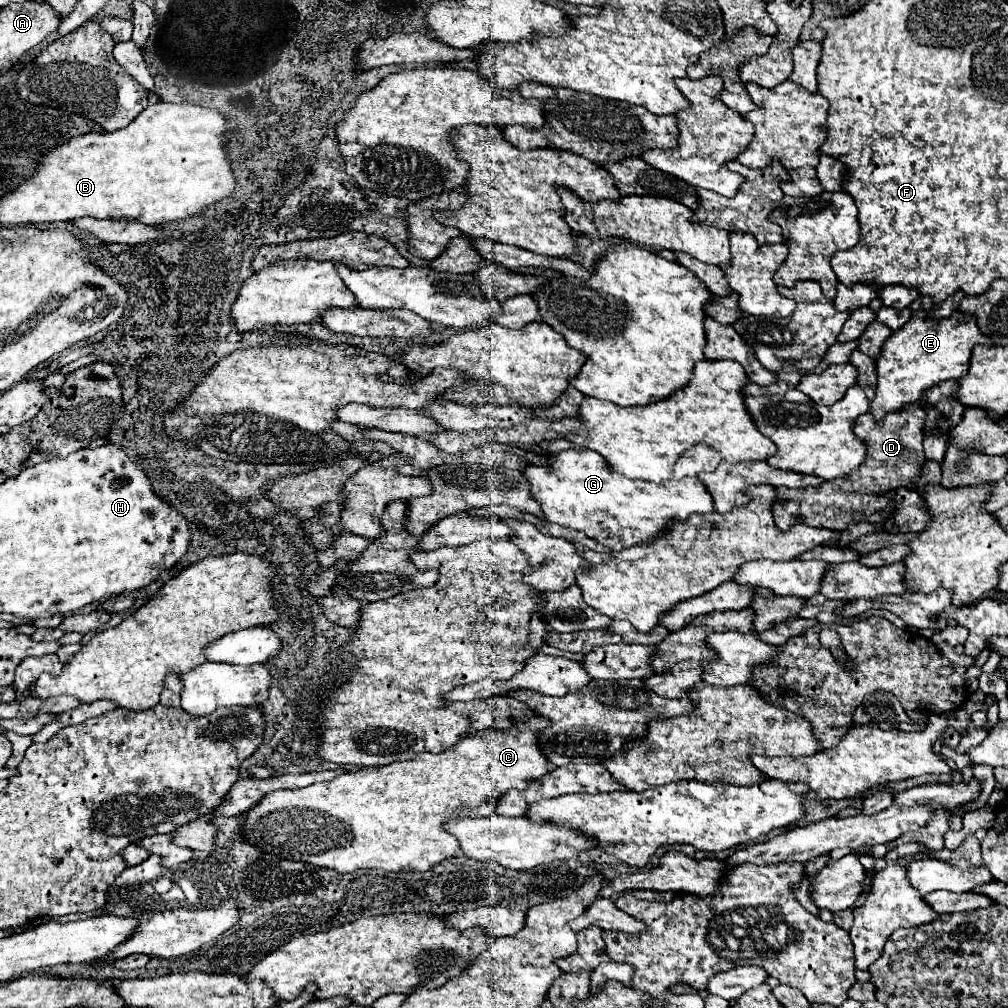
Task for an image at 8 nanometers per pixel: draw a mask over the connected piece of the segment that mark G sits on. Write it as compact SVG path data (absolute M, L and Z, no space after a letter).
M570 449L550 455L548 467L528 465L524 475L532 483L532 493L550 523L578 529L616 553L670 533L674 523L686 521L692 513L704 515L714 511L714 499L706 493L706 485L702 485L698 477L660 483L630 479L612 473L606 459L586 449Z

